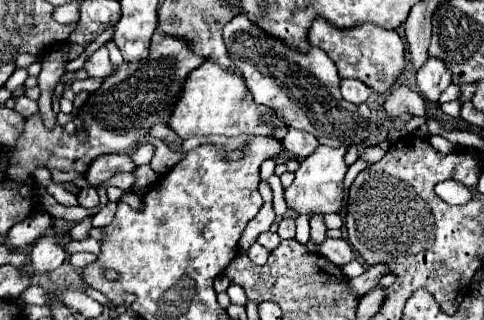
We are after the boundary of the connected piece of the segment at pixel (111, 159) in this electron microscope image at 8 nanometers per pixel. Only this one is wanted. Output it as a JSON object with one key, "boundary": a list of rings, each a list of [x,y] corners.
{"boundary":[[[103,155],[99,157],[99,161],[91,163],[91,169],[87,171],[87,181],[97,187],[105,181],[109,181],[115,173],[119,171],[135,171],[137,165],[131,159],[131,155]]]}

